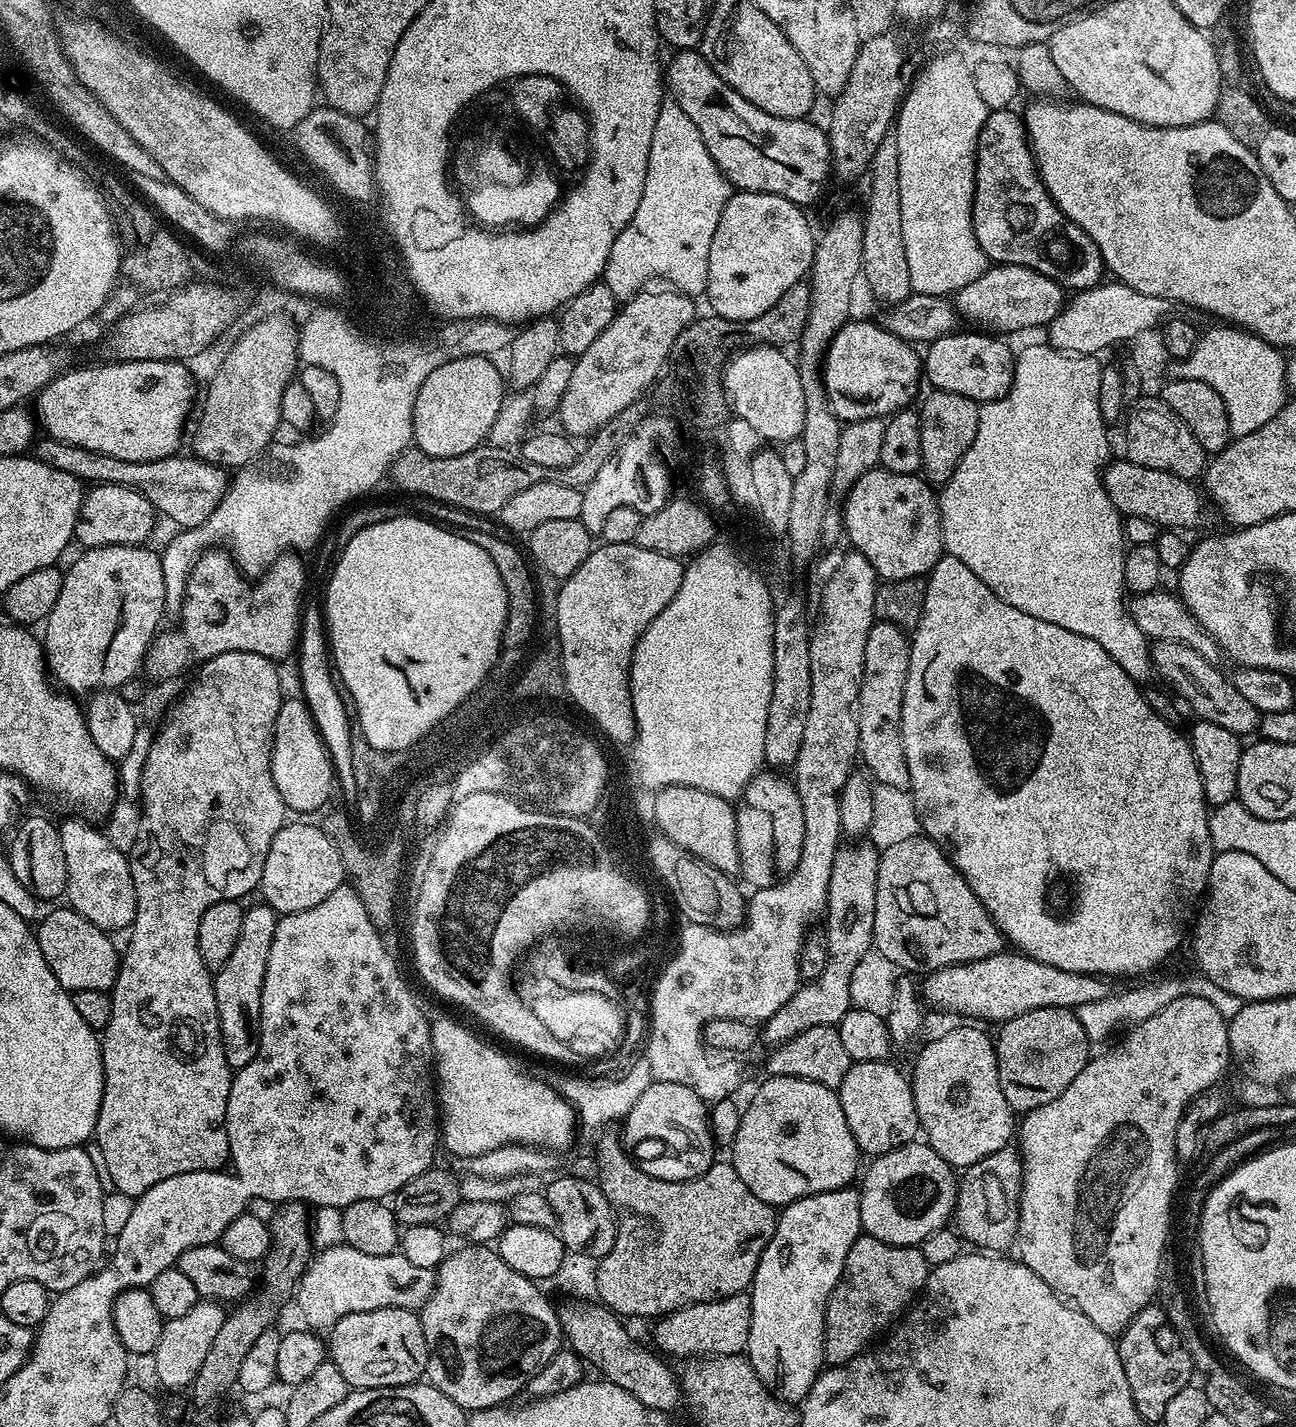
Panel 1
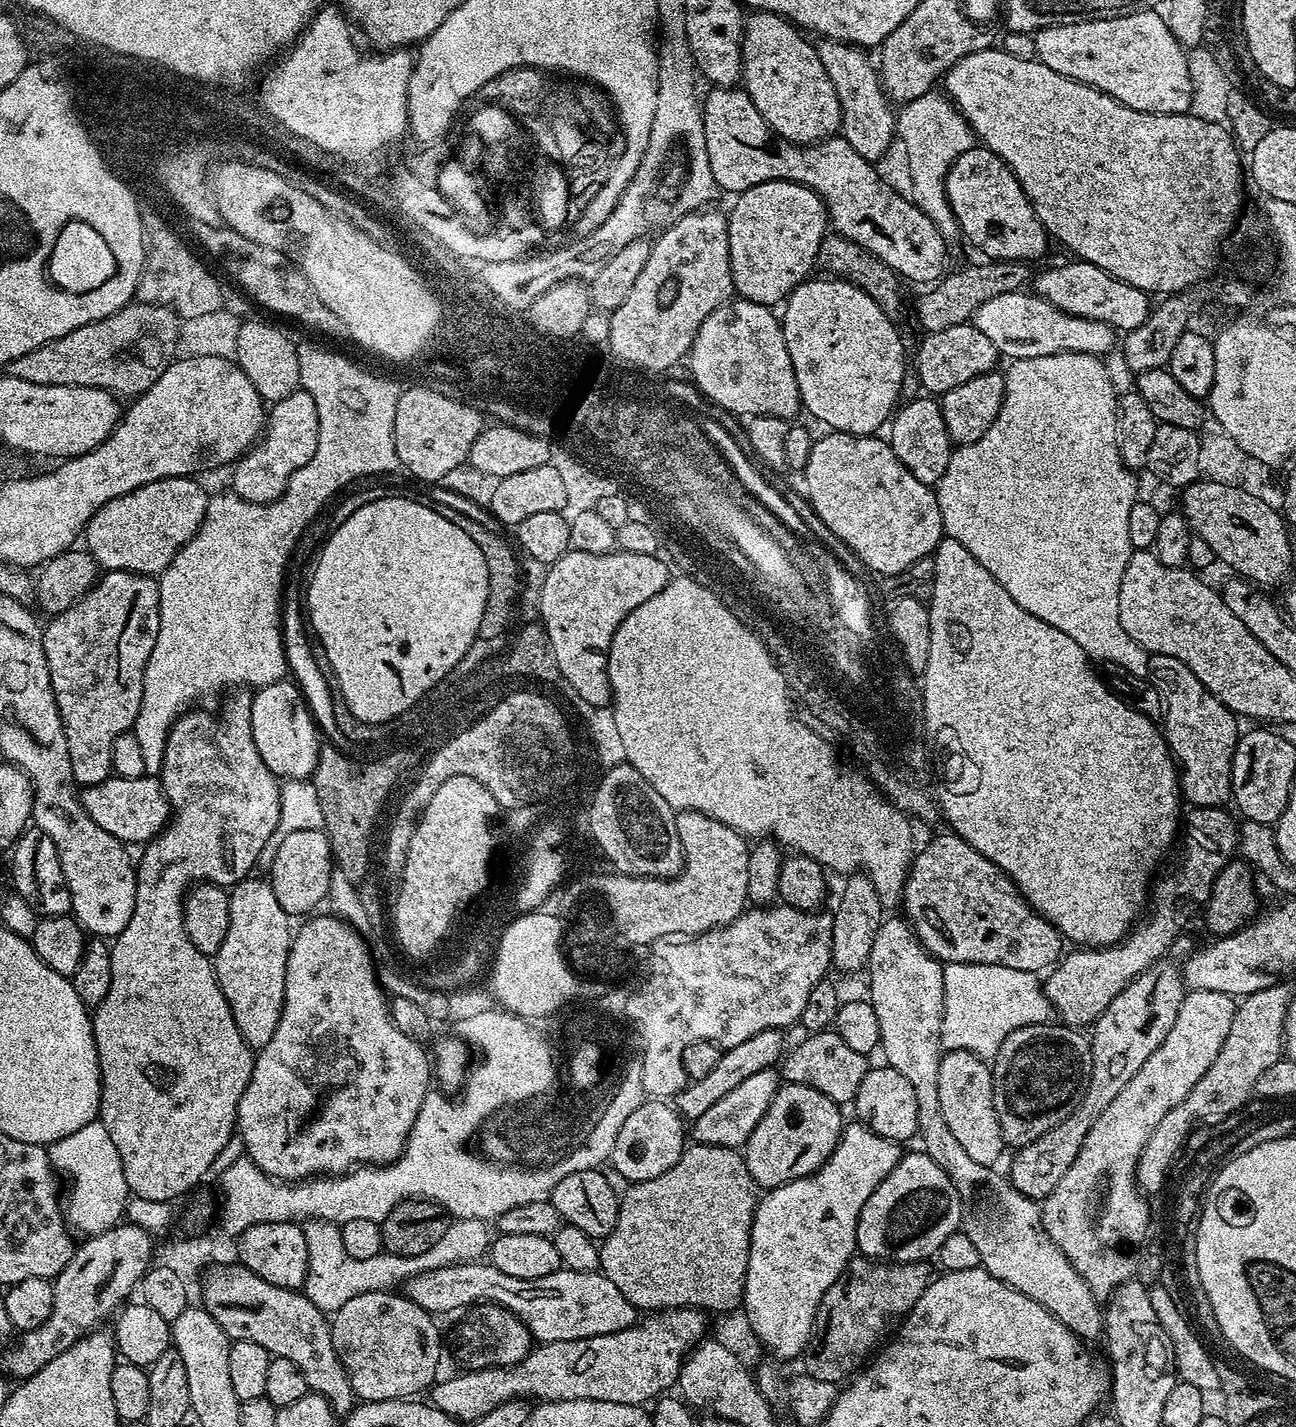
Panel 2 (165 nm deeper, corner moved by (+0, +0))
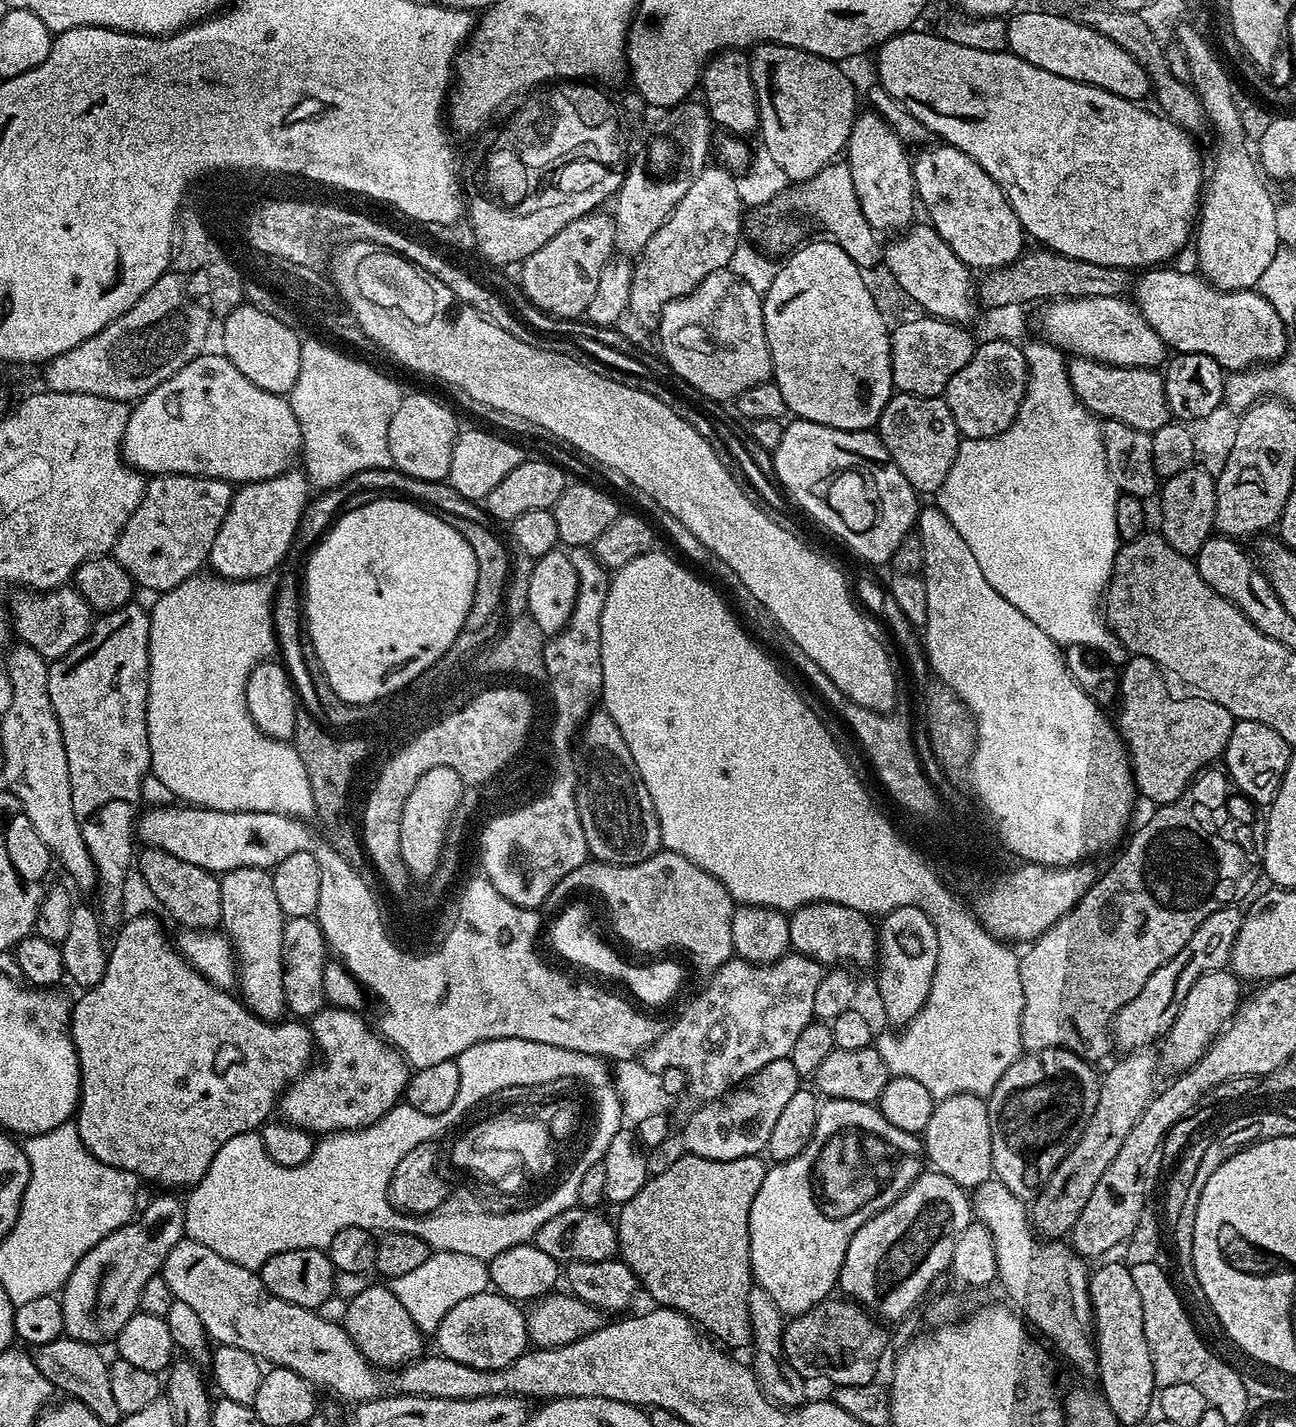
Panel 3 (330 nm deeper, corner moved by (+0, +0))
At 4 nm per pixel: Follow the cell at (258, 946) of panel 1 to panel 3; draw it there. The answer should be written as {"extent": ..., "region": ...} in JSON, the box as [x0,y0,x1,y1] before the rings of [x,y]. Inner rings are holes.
{"extent":[219,867,286,1021],"region":[[[267,867],[239,868],[223,873],[219,882],[222,890],[220,924],[236,953],[238,992],[242,1003],[258,1018],[279,1021],[286,1012],[283,992],[283,930],[286,917],[274,894],[271,871]]]}

